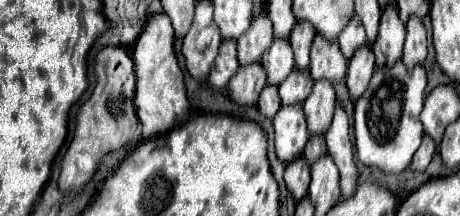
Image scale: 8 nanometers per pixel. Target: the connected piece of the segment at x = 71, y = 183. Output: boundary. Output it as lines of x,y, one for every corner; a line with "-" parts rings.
107,45
99,49
95,57
95,77
97,85
93,89
93,95
81,105
77,113
75,135
61,161
61,177
59,177
61,191
81,191
83,185
97,171
101,157
125,145
133,137
139,123
133,107
135,71
129,53
119,45

